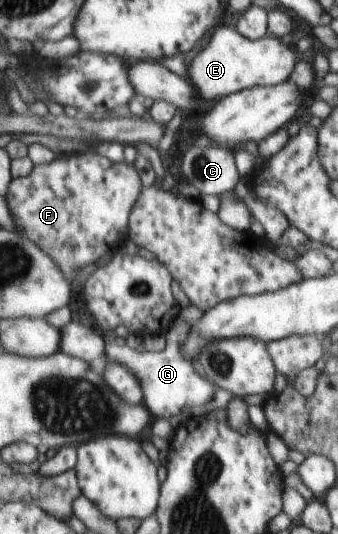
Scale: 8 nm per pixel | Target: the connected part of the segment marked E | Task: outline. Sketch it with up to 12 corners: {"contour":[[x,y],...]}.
{"contour":[[215,26],[185,67],[203,100],[287,81],[294,46]]}

